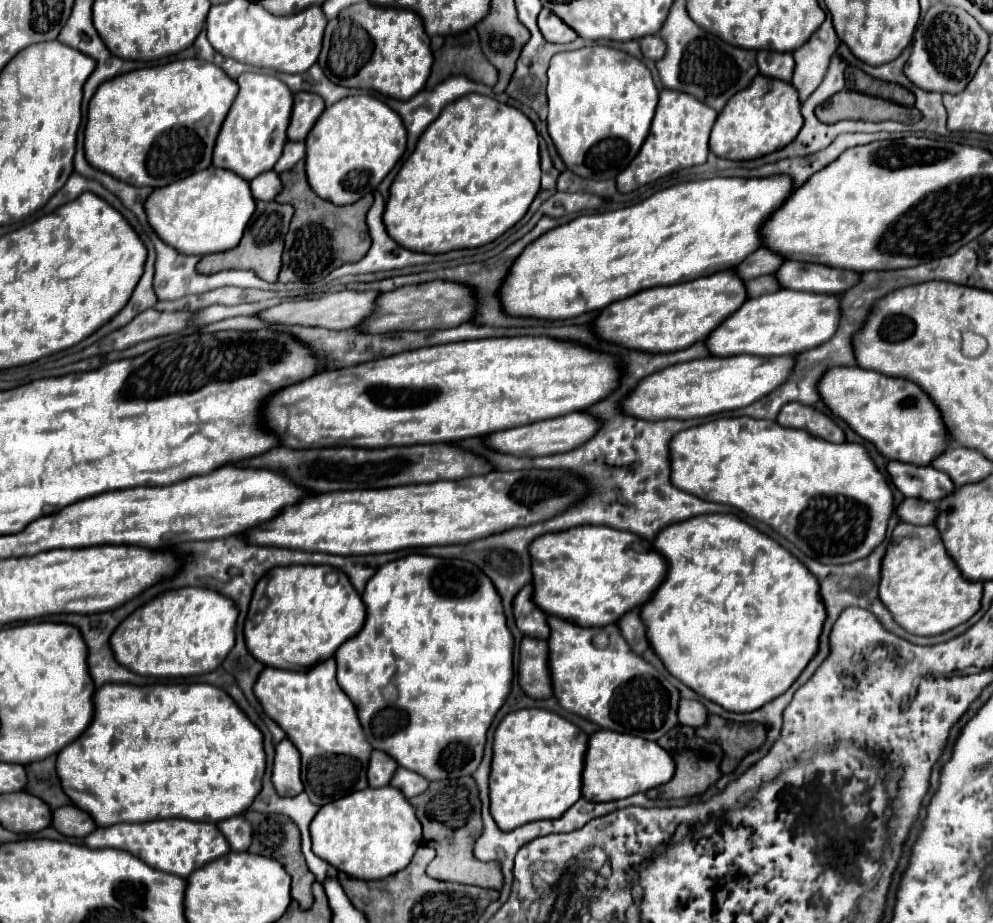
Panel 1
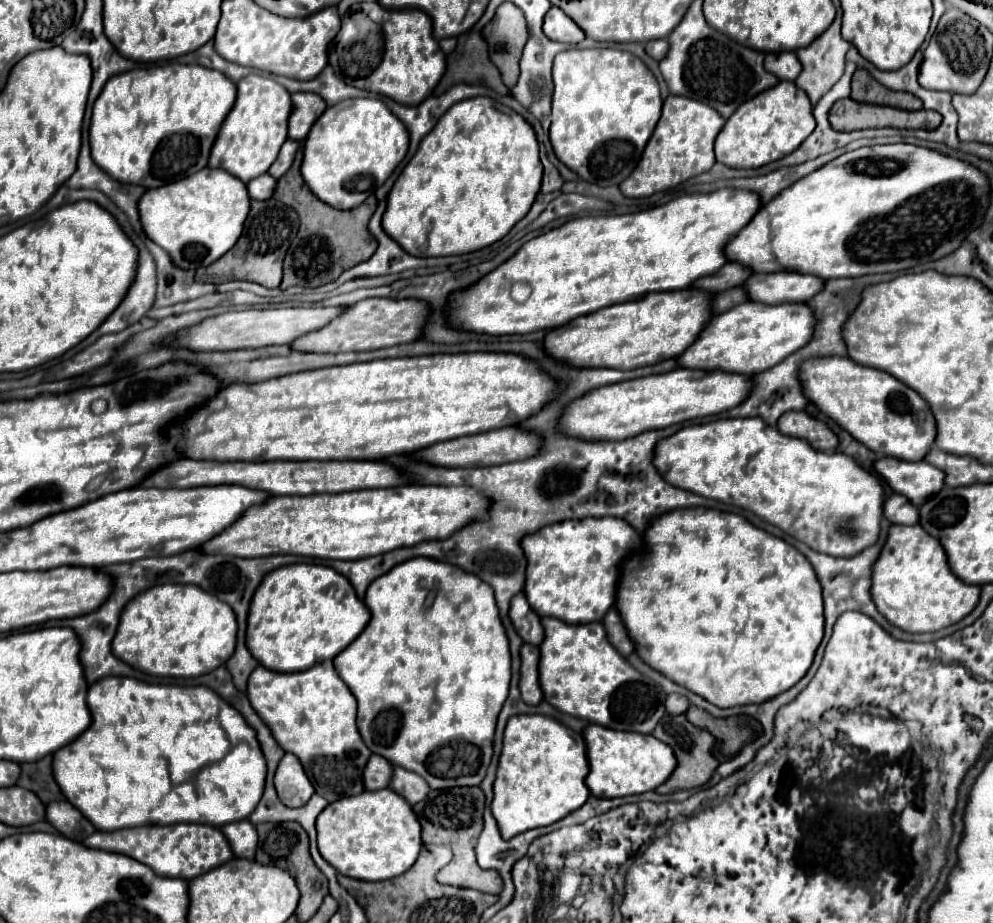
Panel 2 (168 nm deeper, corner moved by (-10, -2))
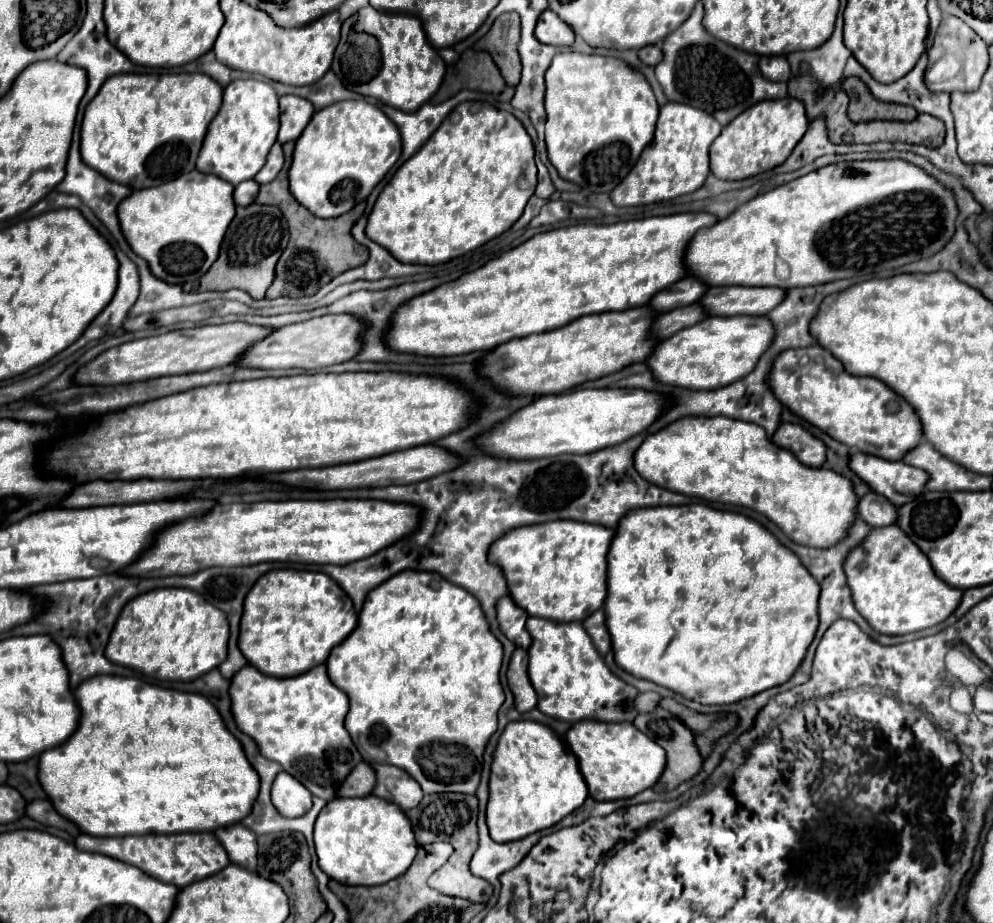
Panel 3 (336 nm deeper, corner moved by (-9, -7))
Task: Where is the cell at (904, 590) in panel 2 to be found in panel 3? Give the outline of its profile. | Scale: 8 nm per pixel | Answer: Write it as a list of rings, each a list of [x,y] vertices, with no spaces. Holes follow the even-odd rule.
[[[899,526],[873,528],[843,562],[857,612],[881,634],[909,634],[931,628],[955,612],[963,592],[939,580],[925,554]]]

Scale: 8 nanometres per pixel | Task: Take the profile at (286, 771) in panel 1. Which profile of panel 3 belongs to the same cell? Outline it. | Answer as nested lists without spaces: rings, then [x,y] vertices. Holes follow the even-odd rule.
[[[279,772],[271,788],[271,802],[281,816],[299,818],[311,808],[311,794],[291,774]]]

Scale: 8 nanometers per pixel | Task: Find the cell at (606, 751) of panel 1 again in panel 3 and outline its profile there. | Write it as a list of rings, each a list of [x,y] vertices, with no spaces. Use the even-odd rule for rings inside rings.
[[[583,720],[567,730],[565,740],[577,756],[581,774],[589,786],[589,796],[595,800],[631,798],[651,788],[665,768],[663,748],[653,744],[653,740],[633,724],[601,724],[599,720]]]

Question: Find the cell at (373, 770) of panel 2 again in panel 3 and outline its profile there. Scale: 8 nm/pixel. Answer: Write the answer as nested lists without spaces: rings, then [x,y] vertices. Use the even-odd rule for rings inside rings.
[[[361,762],[349,776],[341,782],[341,788],[337,790],[337,798],[353,798],[353,796],[369,796],[371,788],[375,786],[375,772],[369,764]]]

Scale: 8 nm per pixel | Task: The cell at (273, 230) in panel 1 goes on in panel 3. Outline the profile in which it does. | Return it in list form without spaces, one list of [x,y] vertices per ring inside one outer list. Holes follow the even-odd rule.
[[[251,204],[245,208],[237,206],[235,210],[237,212],[235,212],[235,218],[231,220],[231,224],[225,232],[225,240],[221,244],[219,258],[209,268],[209,272],[205,276],[201,276],[199,290],[223,292],[223,290],[239,288],[239,290],[245,290],[255,300],[261,300],[265,296],[265,290],[273,282],[275,264],[289,242],[287,222],[277,206]]]

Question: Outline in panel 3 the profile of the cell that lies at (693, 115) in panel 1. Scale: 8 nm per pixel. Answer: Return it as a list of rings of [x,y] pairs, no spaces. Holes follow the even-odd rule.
[[[667,102],[659,110],[655,138],[641,152],[629,176],[613,188],[611,202],[615,206],[645,206],[695,192],[709,176],[709,146],[719,132],[721,124],[717,124],[717,120],[707,112],[687,104]]]

